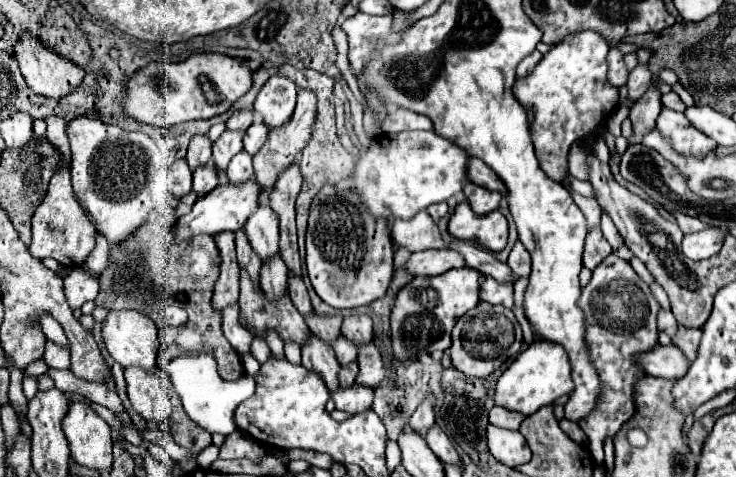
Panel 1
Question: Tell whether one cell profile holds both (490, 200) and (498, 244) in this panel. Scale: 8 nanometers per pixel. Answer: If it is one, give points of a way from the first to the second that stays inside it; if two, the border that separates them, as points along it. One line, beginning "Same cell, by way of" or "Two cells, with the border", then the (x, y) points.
Two cells, with the border (463, 198), (468, 200), (470, 207), (481, 216), (489, 215), (492, 211), (499, 210)

